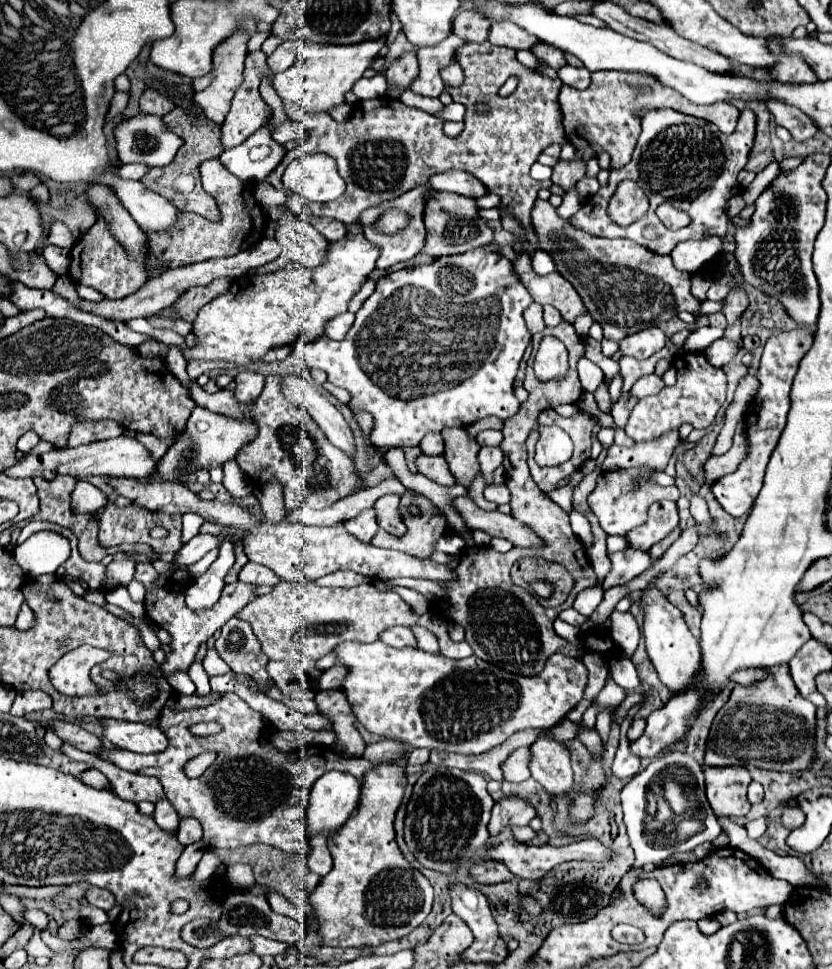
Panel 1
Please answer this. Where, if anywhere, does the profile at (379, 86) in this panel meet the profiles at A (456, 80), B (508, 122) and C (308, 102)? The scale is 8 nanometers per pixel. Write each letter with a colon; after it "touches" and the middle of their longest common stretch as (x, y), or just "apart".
A: apart
B: touches (374, 97)
C: touches (355, 82)

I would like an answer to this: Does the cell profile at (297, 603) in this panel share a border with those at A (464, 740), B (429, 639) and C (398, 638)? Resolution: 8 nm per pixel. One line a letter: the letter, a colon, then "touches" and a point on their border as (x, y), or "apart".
A: touches (356, 642)
B: touches (432, 634)
C: touches (393, 626)

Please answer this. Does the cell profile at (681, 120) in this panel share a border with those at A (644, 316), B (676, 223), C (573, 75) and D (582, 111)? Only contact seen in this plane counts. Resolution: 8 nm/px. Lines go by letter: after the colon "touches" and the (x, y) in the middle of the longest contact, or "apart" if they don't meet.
A: touches (617, 237)
B: touches (673, 207)
C: apart
D: touches (678, 112)

